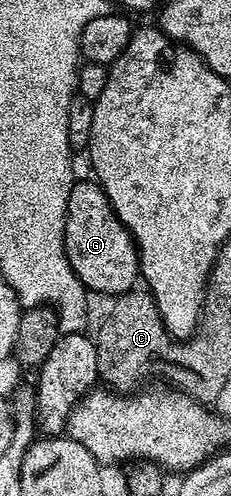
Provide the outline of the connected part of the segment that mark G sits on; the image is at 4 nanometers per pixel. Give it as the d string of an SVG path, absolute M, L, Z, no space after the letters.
M94 180L72 181L65 216L63 250L76 276L88 291L118 296L136 289L140 281L139 248L125 224L115 215L106 192Z

